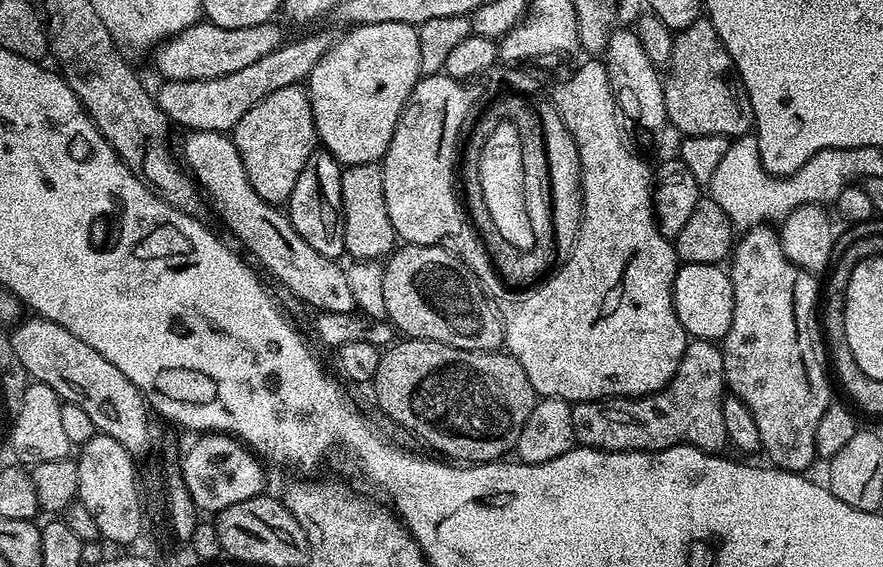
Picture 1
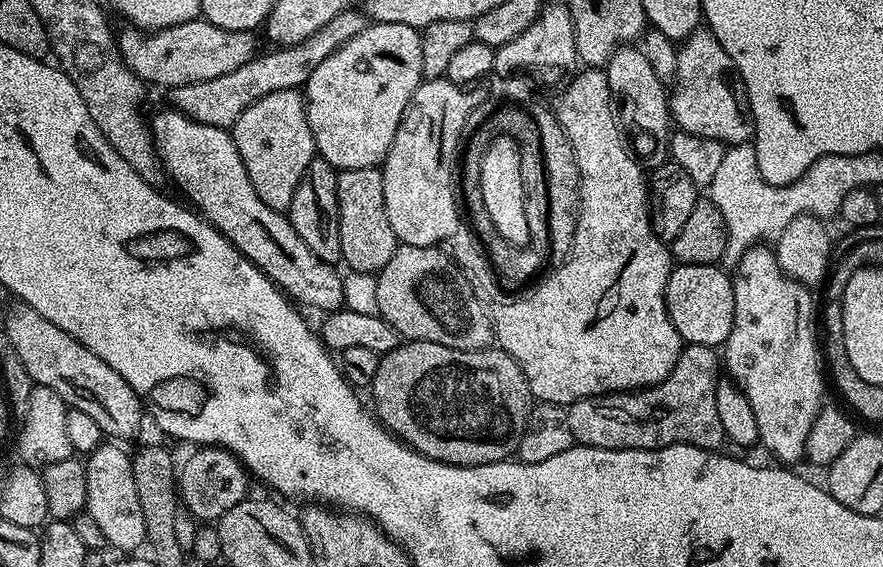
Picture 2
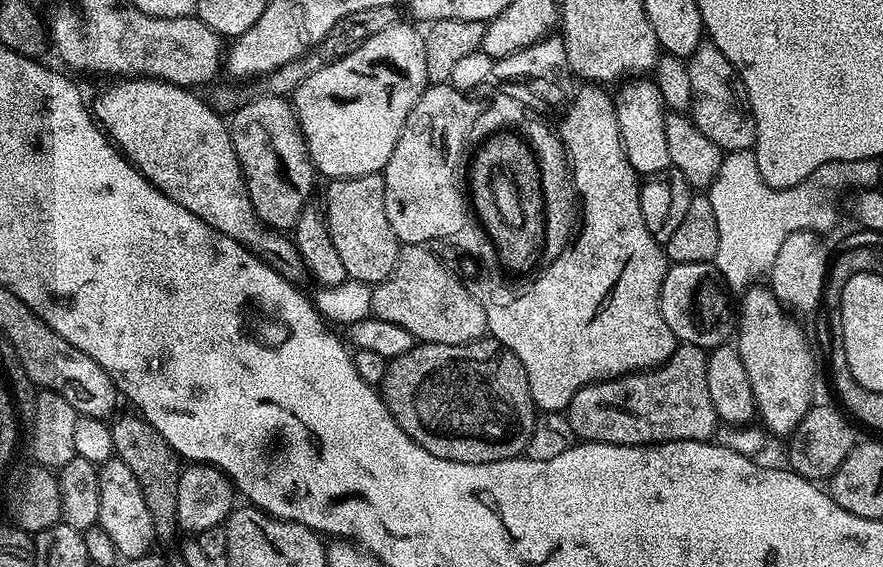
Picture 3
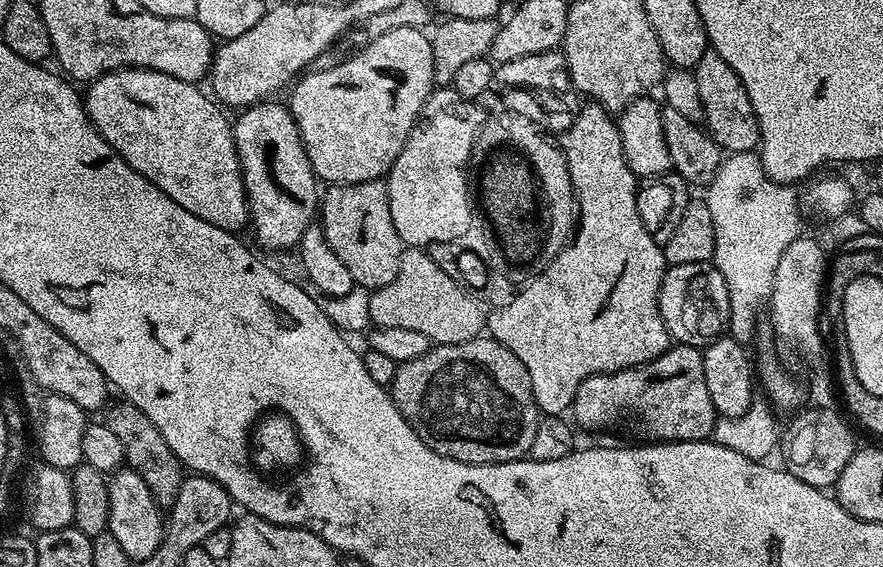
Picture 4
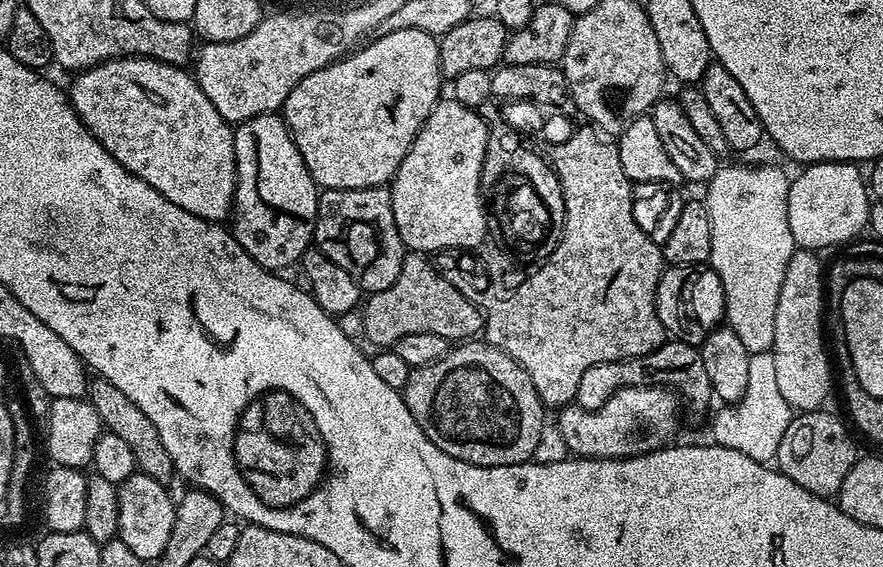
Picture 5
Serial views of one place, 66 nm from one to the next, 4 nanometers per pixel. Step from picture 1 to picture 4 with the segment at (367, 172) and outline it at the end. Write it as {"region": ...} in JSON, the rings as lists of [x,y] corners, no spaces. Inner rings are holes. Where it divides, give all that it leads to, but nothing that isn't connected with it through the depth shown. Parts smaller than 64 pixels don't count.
{"region":[[[383,179],[327,185],[318,204],[318,223],[324,230],[330,250],[334,250],[334,254],[338,254],[338,259],[345,264],[346,270],[350,270],[353,285],[375,290],[386,286],[386,282],[394,282],[394,277],[398,274],[398,262],[406,246],[400,241],[398,230],[394,230],[394,218],[390,218],[388,185]]]}

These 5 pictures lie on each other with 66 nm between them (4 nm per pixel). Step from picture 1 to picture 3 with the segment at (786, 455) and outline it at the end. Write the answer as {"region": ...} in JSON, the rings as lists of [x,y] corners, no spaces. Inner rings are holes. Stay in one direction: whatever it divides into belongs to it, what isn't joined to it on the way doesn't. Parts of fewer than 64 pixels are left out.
{"region":[[[749,287],[743,293],[744,301],[741,304],[739,301],[738,331],[735,333],[734,343],[742,358],[742,366],[746,366],[746,375],[750,378],[750,386],[754,390],[756,411],[759,419],[764,419],[763,427],[776,436],[788,438],[798,426],[798,422],[802,422],[809,408],[813,407],[812,383],[816,380],[816,360],[812,357],[812,348],[808,345],[803,330],[796,325],[794,317],[788,316],[789,309],[781,303],[770,287],[756,287]]]}

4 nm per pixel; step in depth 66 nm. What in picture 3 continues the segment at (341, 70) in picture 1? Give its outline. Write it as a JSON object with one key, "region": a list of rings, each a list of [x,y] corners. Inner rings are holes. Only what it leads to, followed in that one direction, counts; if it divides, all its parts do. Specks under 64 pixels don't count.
{"region":[[[397,22],[374,34],[374,38],[366,38],[362,46],[341,60],[333,60],[331,64],[322,66],[322,70],[310,74],[310,78],[306,78],[306,82],[302,82],[302,86],[298,86],[294,93],[296,117],[308,147],[308,157],[312,159],[313,169],[319,175],[321,172],[324,178],[341,180],[383,173],[384,167],[390,162],[390,154],[394,154],[394,146],[398,146],[398,138],[406,126],[410,110],[414,110],[418,98],[429,87],[424,38],[419,27],[408,24]]]}

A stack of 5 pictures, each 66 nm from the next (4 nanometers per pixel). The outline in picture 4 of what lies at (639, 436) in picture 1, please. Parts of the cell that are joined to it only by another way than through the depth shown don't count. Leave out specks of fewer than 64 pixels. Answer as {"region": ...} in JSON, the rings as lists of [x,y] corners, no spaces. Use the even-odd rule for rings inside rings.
{"region":[[[673,343],[657,360],[651,360],[639,368],[627,368],[621,372],[605,372],[602,376],[591,376],[582,382],[570,409],[576,419],[575,427],[612,428],[623,420],[633,420],[647,439],[652,442],[673,440],[707,440],[713,435],[717,420],[714,402],[710,402],[710,390],[706,390],[706,374],[702,374],[701,349],[689,344]]]}

